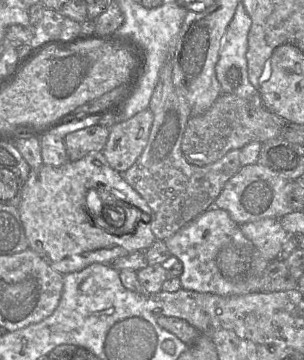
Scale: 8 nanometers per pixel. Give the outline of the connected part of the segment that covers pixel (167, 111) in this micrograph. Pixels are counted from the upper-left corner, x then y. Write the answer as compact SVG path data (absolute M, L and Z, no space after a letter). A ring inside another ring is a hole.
M167 60L159 73L157 86L151 97L149 109L154 114L148 143L136 162L123 173L124 179L134 188L155 212L151 230L157 240L166 240L214 207L225 184L241 169L240 149L250 142L264 143L279 137L288 121L263 105L260 93L248 99L234 94L221 94L214 104L201 115L191 115L191 108L173 84L172 61Z

